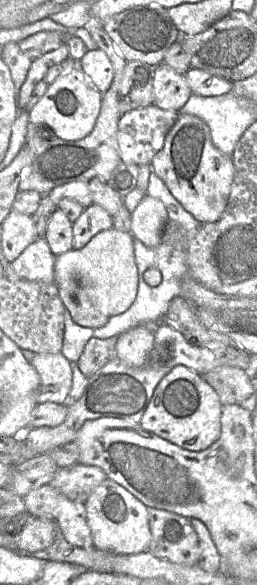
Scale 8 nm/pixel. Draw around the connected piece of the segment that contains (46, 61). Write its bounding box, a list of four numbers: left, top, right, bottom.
[18,44,70,108]

